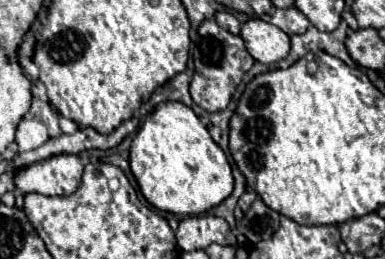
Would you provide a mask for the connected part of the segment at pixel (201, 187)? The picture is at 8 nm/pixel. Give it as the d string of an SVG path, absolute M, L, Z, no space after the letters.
M159 102L145 118L131 142L129 164L145 200L163 212L203 214L233 192L233 174L225 152L213 142L197 114L181 102Z

